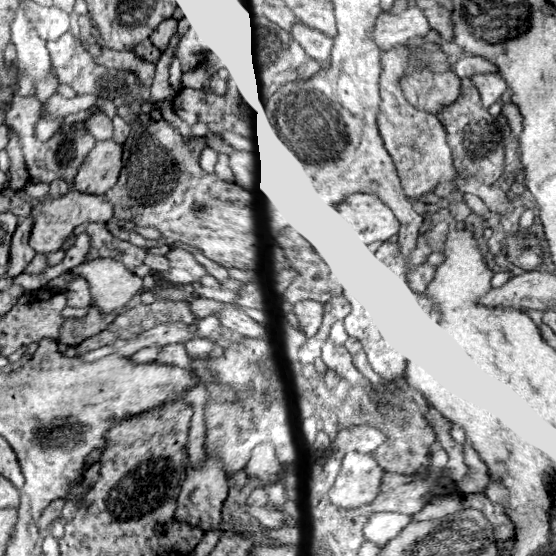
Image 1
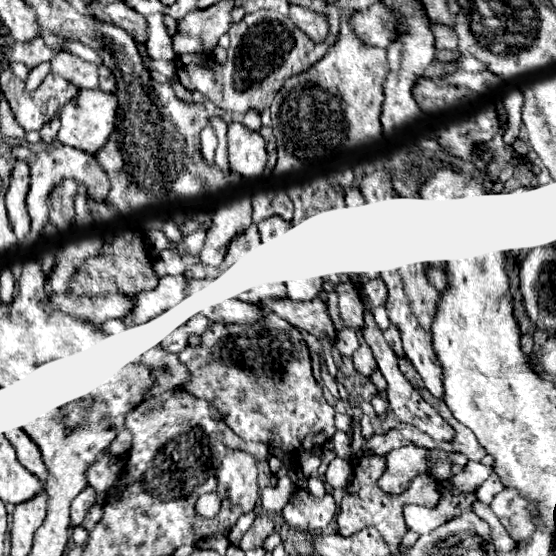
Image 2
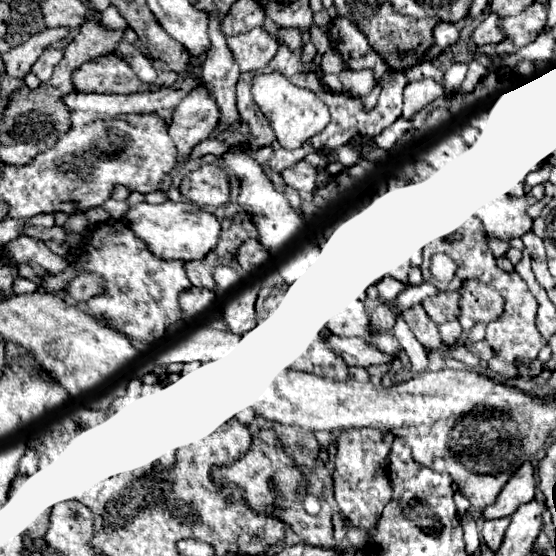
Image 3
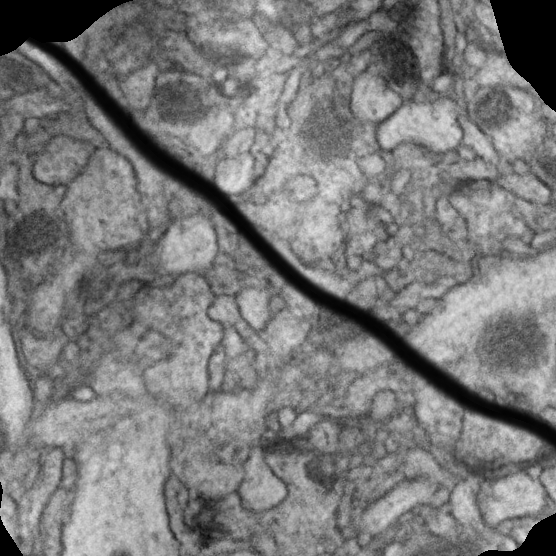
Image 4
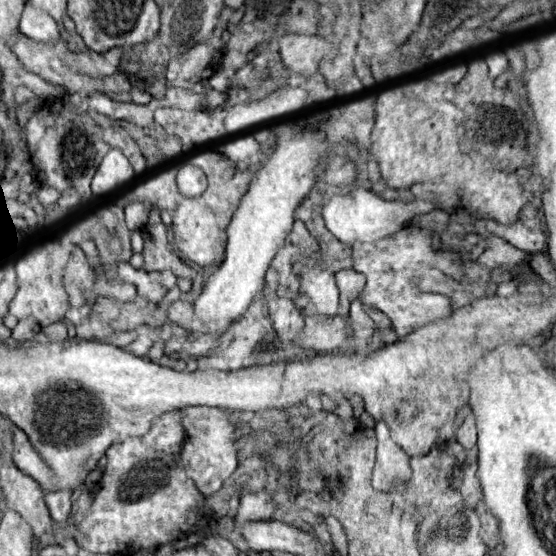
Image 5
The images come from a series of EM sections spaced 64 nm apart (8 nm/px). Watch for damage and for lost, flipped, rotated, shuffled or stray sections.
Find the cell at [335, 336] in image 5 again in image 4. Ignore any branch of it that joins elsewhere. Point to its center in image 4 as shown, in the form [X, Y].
[283, 334]

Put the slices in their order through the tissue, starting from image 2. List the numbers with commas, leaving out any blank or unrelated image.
2, 1, 4, 5, 3

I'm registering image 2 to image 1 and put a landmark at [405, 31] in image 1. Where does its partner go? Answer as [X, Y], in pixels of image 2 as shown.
[413, 32]

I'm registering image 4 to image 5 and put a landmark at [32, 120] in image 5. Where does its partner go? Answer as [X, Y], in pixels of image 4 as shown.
[426, 14]

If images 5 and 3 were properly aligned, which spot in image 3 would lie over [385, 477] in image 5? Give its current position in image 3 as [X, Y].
[168, 474]

